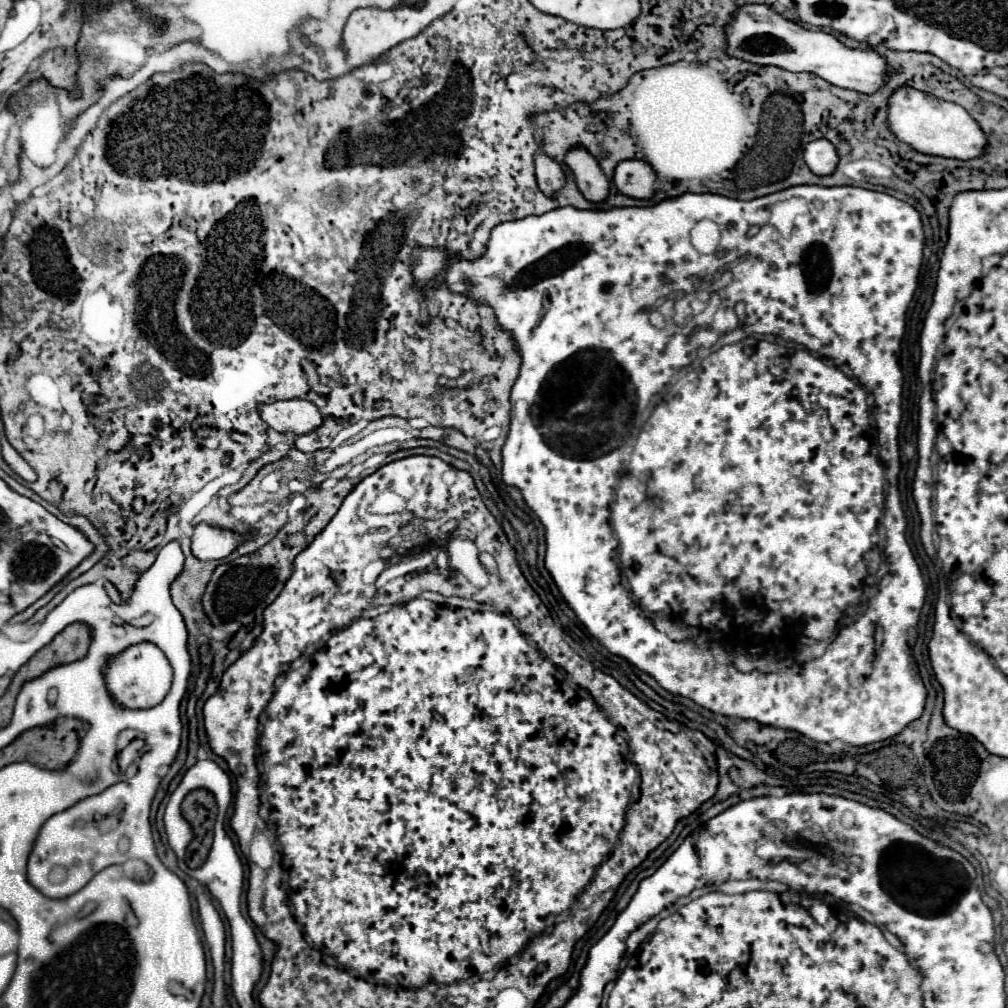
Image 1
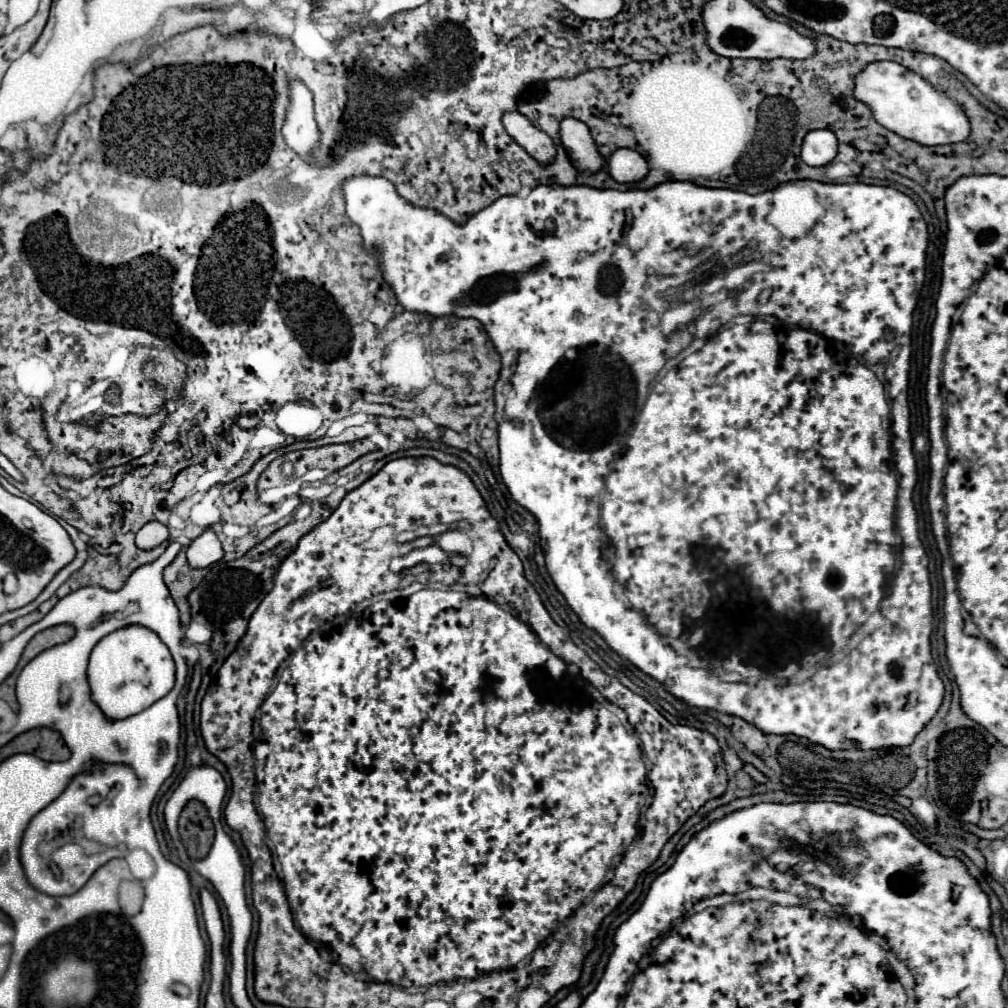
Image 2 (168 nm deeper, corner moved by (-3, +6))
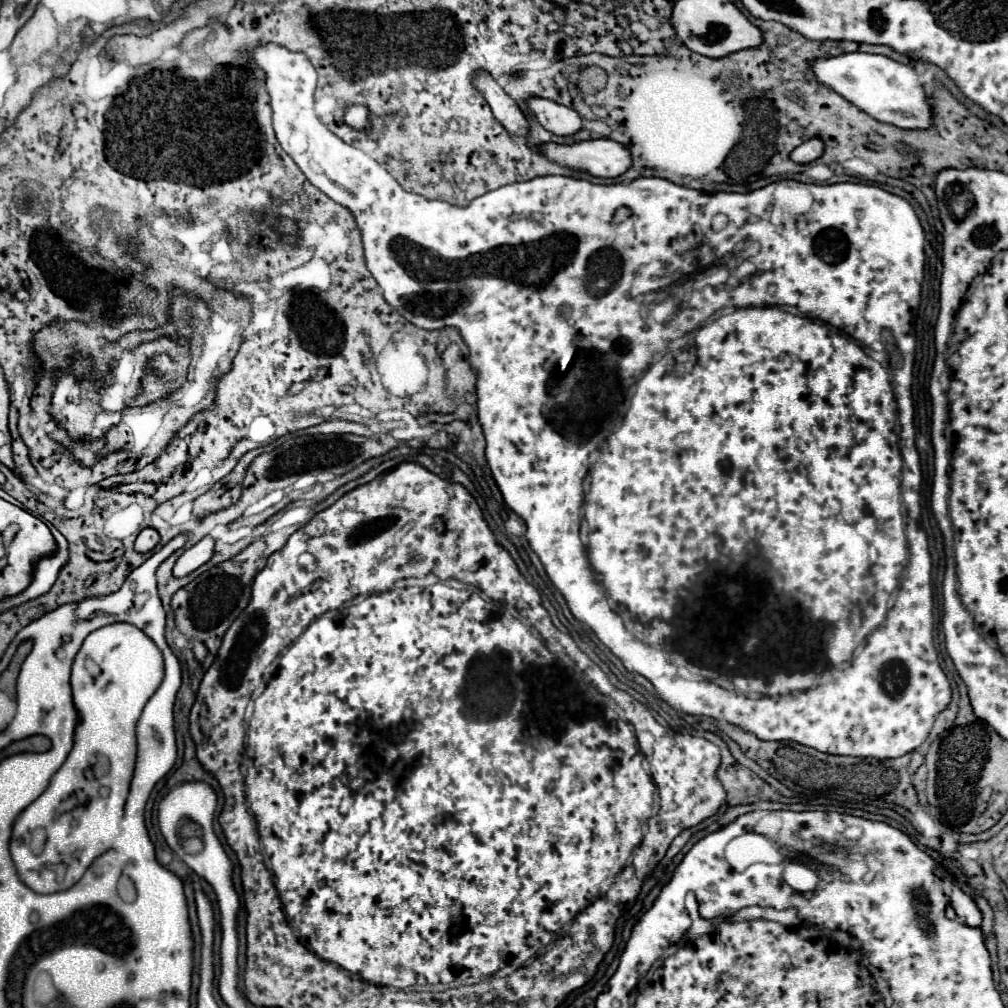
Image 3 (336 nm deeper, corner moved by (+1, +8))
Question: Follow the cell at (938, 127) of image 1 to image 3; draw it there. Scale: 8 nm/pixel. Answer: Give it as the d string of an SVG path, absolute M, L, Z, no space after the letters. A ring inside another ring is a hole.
M853 52L827 60L817 60L811 70L821 84L829 86L879 122L893 124L903 130L927 130L933 126L933 108L923 92L923 84L917 72L901 62L879 54Z

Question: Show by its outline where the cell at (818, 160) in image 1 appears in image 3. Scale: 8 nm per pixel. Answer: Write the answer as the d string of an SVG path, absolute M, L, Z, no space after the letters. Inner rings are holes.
M809 138L791 152L791 160L795 160L797 164L809 164L821 158L823 152L825 152L825 142L821 138Z

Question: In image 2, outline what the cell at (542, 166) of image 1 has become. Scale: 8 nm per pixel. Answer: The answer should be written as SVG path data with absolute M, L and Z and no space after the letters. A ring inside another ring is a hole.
M517 110L505 112L503 114L503 126L505 126L507 134L521 148L525 148L537 162L549 164L553 160L555 144L551 142L551 138L547 134L543 134L543 130L531 126L529 118L523 118L523 114L519 114Z

